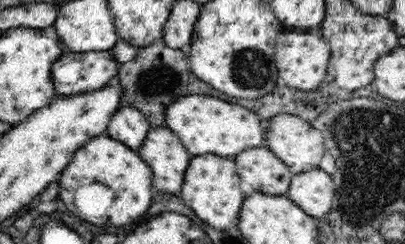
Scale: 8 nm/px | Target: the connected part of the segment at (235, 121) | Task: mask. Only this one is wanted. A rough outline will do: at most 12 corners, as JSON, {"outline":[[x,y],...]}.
{"outline":[[190,94],[166,126],[190,156],[234,158],[265,146],[244,106]]}

